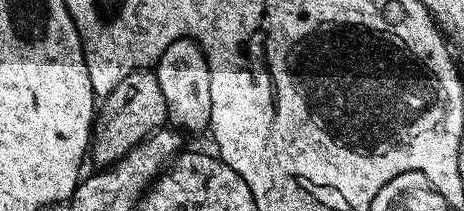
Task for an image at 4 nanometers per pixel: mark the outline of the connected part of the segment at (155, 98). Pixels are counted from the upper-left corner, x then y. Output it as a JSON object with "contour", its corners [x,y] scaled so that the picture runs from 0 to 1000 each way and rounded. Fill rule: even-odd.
{"contour":[[[325,327],[284,332],[280,360],[272,360],[272,379],[256,389],[235,445],[222,450],[213,488],[194,678],[194,768],[207,796],[239,791],[360,578],[362,498],[334,346]]]}

